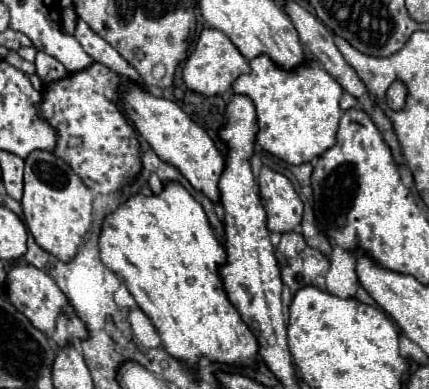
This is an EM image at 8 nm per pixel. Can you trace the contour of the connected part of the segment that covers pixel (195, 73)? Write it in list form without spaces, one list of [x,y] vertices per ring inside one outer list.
[[[203,29],[199,35],[199,41],[185,61],[183,67],[183,81],[187,83],[189,89],[201,93],[201,95],[223,95],[225,91],[231,89],[231,83],[243,75],[249,73],[249,61],[239,53],[239,49],[231,43],[231,39],[217,31],[217,29]]]

